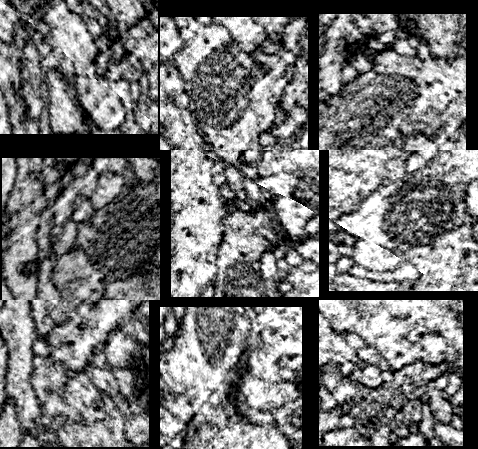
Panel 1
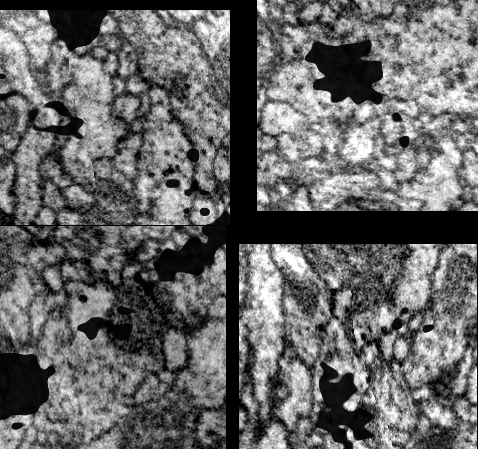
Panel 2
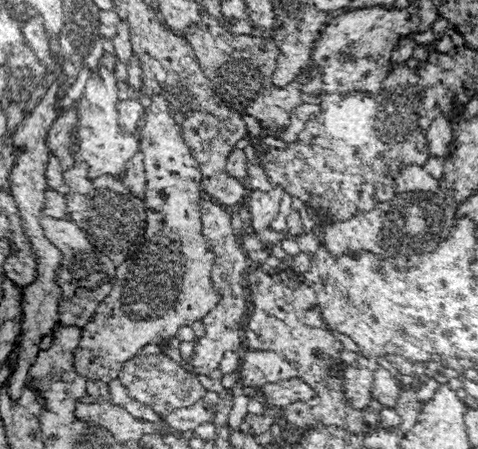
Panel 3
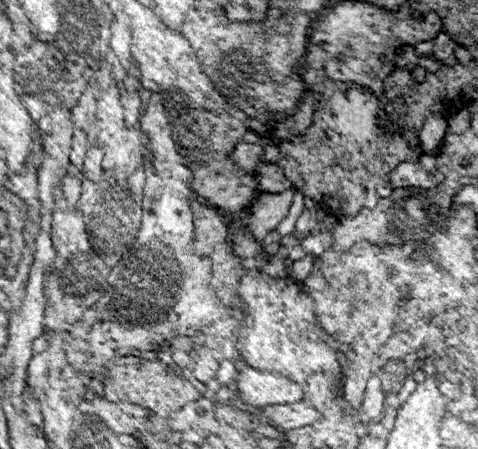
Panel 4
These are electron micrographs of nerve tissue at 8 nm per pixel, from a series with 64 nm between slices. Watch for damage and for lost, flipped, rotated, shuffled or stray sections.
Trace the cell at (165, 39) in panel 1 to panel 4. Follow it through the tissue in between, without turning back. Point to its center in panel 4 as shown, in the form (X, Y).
(174, 1)

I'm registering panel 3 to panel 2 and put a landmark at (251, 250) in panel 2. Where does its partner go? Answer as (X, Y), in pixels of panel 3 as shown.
(23, 232)

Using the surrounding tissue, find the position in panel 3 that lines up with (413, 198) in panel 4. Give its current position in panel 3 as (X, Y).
(417, 205)

